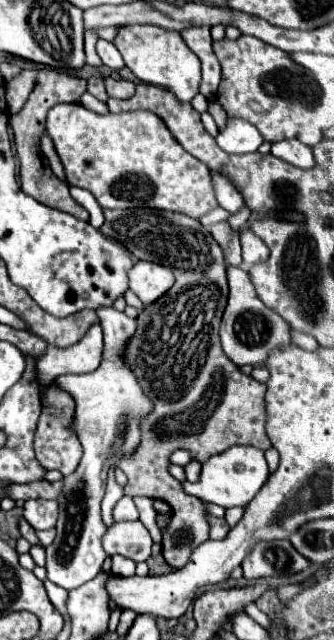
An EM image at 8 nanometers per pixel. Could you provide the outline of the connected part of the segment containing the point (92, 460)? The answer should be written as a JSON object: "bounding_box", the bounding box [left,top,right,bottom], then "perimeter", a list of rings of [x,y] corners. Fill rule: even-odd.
{"bounding_box":[45,307,153,591],"perimeter":[[[113,307],[97,309],[97,315],[101,319],[103,341],[105,341],[103,361],[101,361],[99,369],[95,369],[91,373],[85,373],[85,375],[55,377],[55,385],[59,389],[71,393],[71,397],[77,403],[75,431],[77,431],[77,437],[83,445],[83,459],[81,459],[79,467],[69,477],[63,477],[61,497],[57,497],[57,503],[59,503],[57,537],[45,549],[47,551],[47,565],[45,565],[47,579],[53,581],[55,585],[67,589],[67,591],[81,587],[83,583],[91,581],[101,571],[101,565],[107,557],[107,553],[103,551],[103,545],[101,545],[101,537],[107,531],[107,527],[101,521],[101,501],[103,501],[103,495],[105,495],[109,469],[115,469],[117,461],[121,461],[121,457],[131,457],[137,451],[137,447],[141,443],[141,421],[143,421],[143,417],[147,417],[153,411],[153,401],[149,401],[149,397],[145,397],[145,391],[141,389],[135,373],[129,369],[129,365],[125,365],[125,345],[129,345],[129,337],[133,337],[133,333],[135,333],[135,321],[129,319],[125,313],[113,309]]]}

